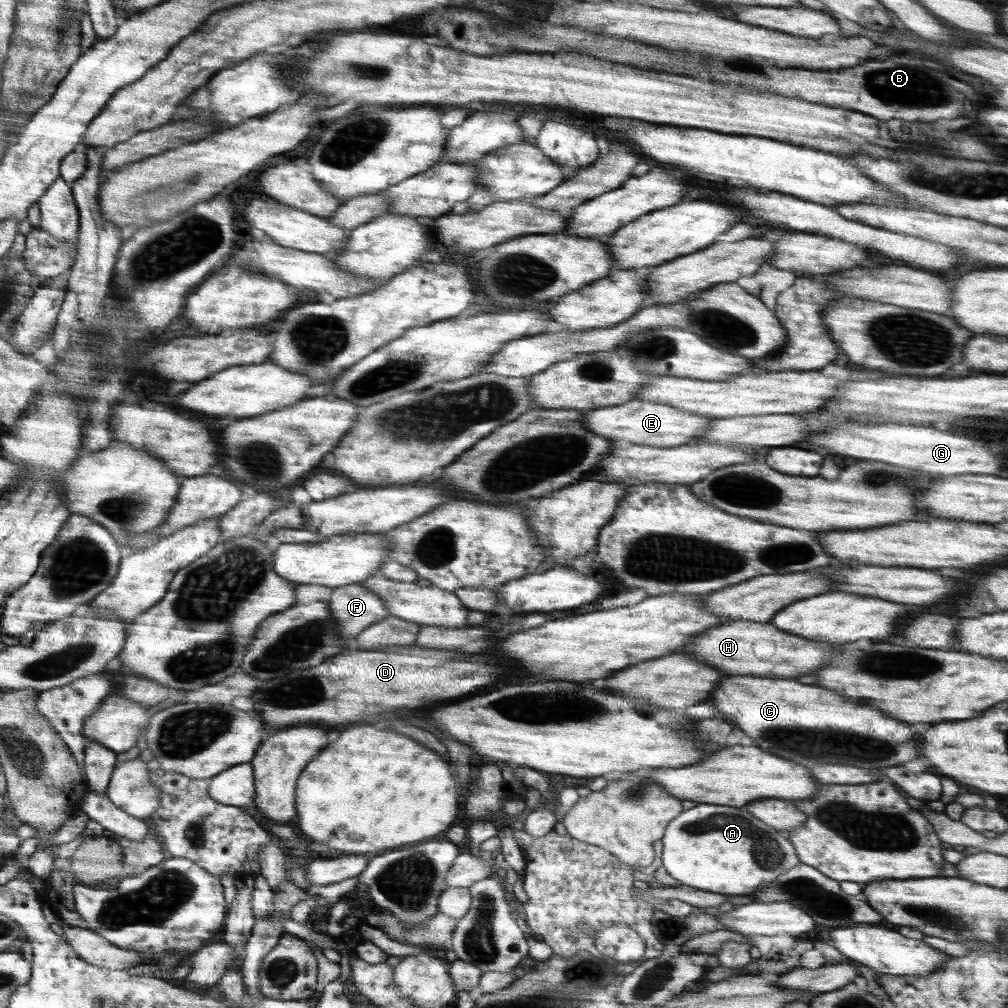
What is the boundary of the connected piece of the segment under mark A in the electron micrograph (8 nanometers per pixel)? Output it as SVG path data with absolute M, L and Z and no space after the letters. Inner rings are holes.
M698 804L690 810L683 810L667 827L661 840L663 850L660 860L670 876L680 880L682 885L726 895L746 896L758 892L778 880L787 870L798 868L801 863L790 835L784 830L775 830L762 819L755 818L748 806L732 808L716 804Z

